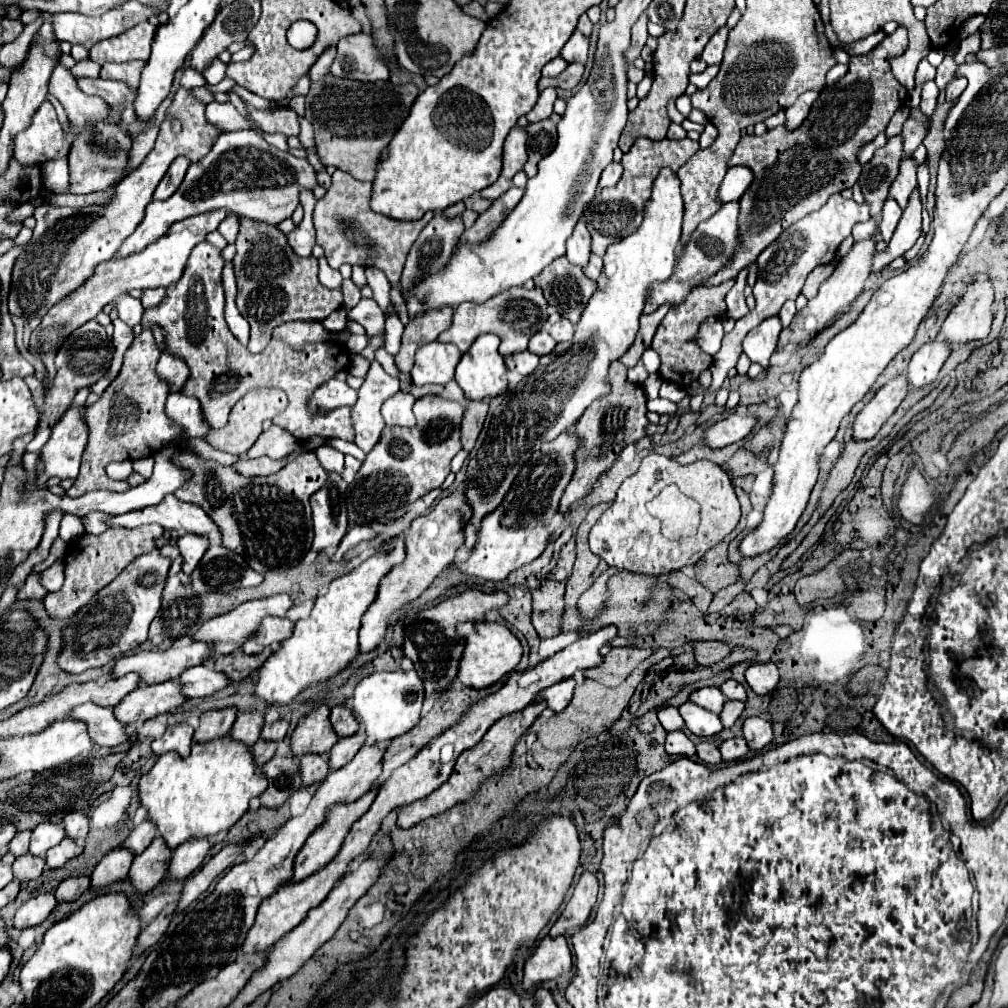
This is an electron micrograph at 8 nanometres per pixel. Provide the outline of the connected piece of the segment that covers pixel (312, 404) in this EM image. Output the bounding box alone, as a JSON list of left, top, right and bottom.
[308,379,356,415]

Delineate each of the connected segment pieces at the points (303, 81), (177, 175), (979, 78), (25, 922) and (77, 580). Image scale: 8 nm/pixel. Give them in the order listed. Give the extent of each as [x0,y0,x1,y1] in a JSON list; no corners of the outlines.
[[280,72,311,106],[154,157,190,199],[945,62,990,136],[14,891,58,929],[44,524,164,619]]

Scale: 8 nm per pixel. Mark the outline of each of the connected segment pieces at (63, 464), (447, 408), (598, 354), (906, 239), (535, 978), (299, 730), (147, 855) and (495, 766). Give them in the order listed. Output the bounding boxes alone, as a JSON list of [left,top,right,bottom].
[[36,407,88,485],[346,395,464,525],[466,167,682,525],[874,189,922,273],[524,935,572,989],[292,705,338,755],[130,837,172,893],[396,701,546,829]]

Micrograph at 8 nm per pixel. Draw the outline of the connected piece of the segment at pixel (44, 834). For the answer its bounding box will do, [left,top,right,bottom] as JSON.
[30,821,66,855]

